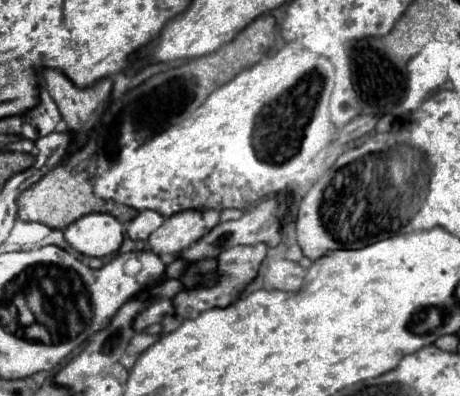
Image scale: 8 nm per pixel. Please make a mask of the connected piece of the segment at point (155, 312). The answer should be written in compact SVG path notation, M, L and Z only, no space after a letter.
M170 299L154 301L140 315L136 315L136 331L144 331L148 325L160 323L164 315L172 315L172 313L174 313L174 307L172 307Z

